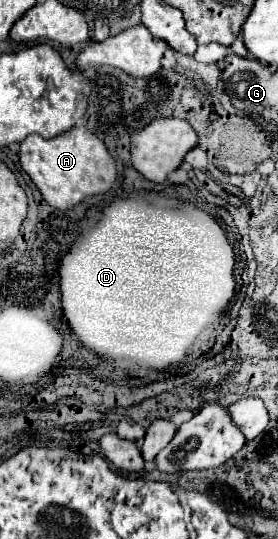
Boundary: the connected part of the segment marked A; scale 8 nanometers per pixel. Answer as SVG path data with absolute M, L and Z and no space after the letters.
M83 125L73 127L53 139L29 135L25 141L21 141L19 161L41 191L43 199L55 209L69 209L71 205L81 203L85 197L107 193L117 177L115 161L105 143Z

